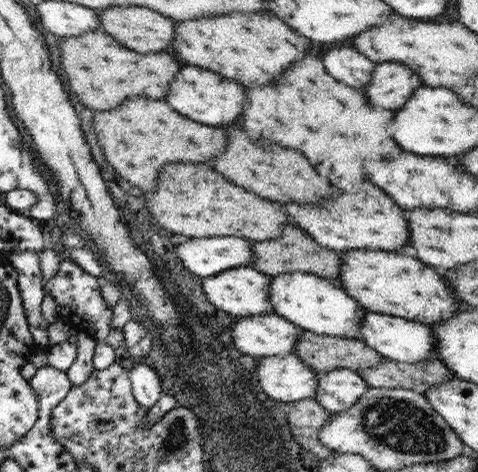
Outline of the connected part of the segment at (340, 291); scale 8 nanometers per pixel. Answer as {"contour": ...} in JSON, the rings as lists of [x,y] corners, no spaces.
{"contour":[[[306,272],[273,276],[269,298],[276,315],[298,324],[303,331],[348,339],[360,339],[367,309],[337,282]]]}

